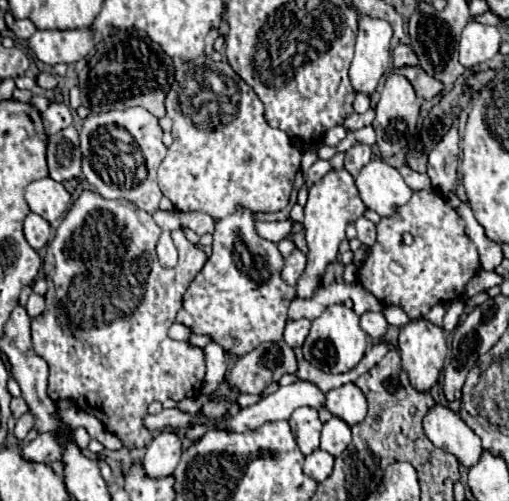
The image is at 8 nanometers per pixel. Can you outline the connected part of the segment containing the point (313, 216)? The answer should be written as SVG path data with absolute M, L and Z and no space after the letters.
M342 167L342 169L330 169L316 185L308 189L308 201L304 205L304 231L308 241L308 267L302 279L298 281L298 297L312 297L316 287L322 281L324 269L328 263L332 263L338 255L338 245L346 237L344 229L350 221L356 221L364 213L364 203L358 197L358 189L354 185L354 177Z

